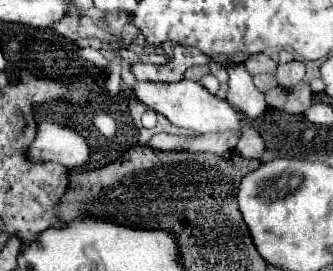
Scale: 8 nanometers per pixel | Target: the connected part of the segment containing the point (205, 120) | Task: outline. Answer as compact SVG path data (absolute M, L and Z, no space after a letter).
M182 79L178 83L144 83L138 81L132 95L142 101L148 109L154 109L168 117L174 125L192 129L194 133L224 133L224 131L236 131L242 133L242 121L234 107L216 95L212 95L206 87L202 87L198 81Z

